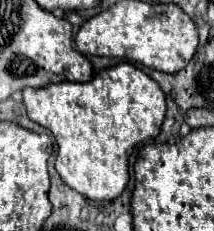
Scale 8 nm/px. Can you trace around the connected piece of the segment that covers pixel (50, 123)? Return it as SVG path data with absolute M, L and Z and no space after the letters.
M130 62L100 70L90 82L60 82L22 90L26 114L48 128L58 144L56 172L88 200L114 200L128 184L128 156L138 142L156 138L166 114L160 86Z

